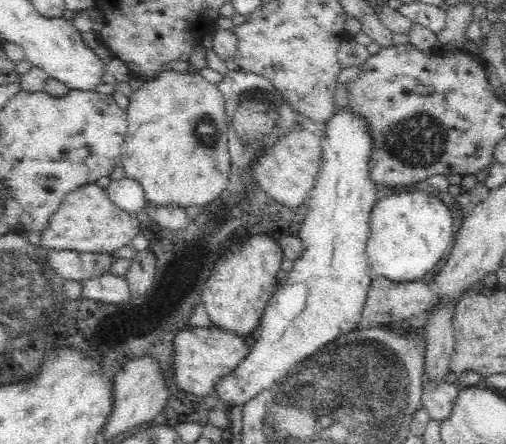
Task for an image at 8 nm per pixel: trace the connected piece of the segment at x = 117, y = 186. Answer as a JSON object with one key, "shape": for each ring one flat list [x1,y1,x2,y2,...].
{"shape":[[130,177,111,180,106,187,106,192,108,192,110,200,116,206,131,214,144,210,144,207,147,205,146,196,144,196,144,190,140,182]]}

